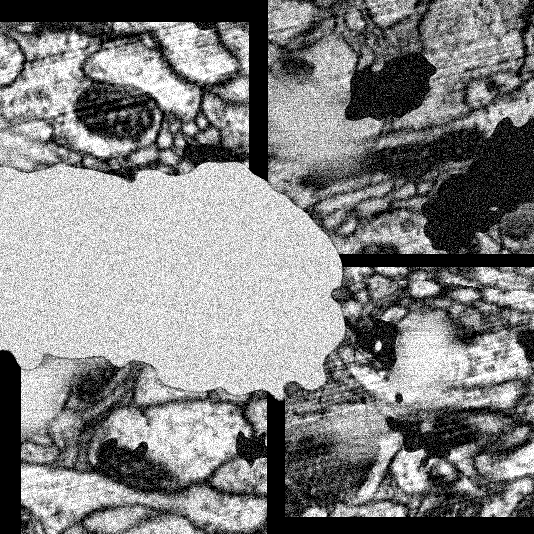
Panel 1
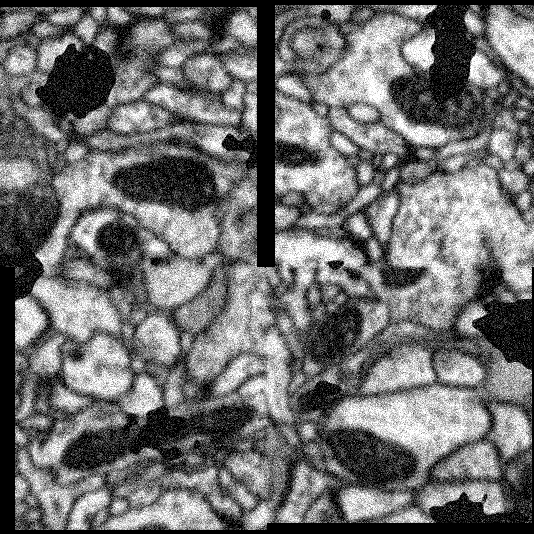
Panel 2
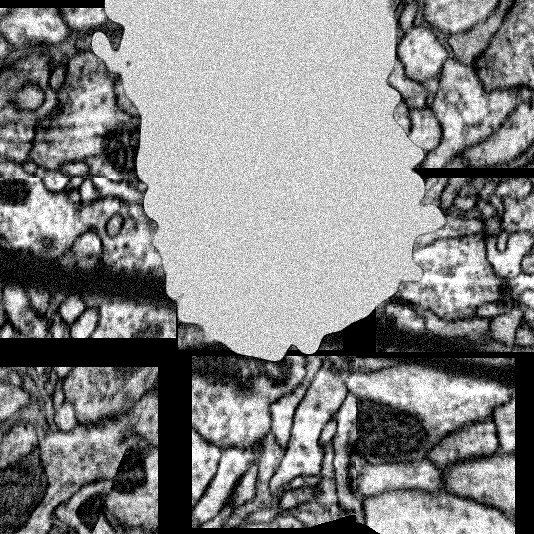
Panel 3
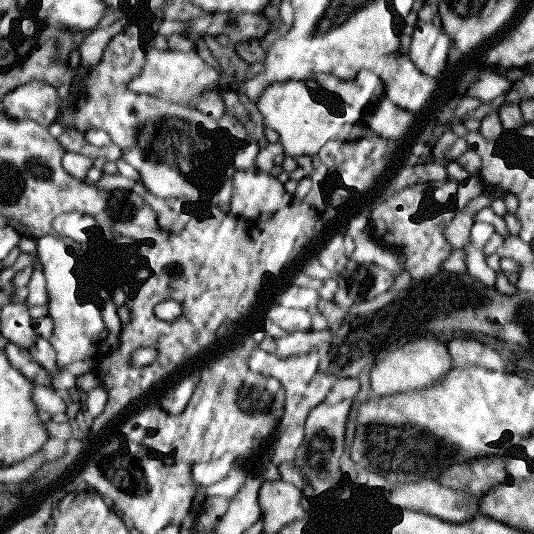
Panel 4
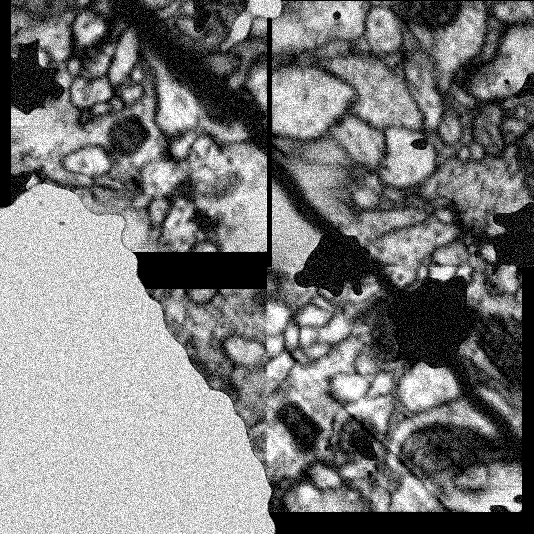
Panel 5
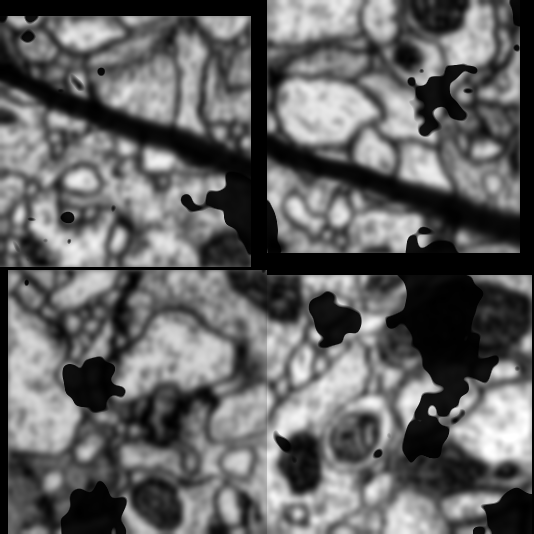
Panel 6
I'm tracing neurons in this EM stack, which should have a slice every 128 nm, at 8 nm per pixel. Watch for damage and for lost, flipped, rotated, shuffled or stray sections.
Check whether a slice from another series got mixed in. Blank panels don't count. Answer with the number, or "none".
none

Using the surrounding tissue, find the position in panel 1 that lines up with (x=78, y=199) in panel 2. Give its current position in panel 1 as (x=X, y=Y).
(x=395, y=443)

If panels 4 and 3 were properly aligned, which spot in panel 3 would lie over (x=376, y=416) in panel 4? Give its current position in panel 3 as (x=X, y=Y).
(x=376, y=402)

